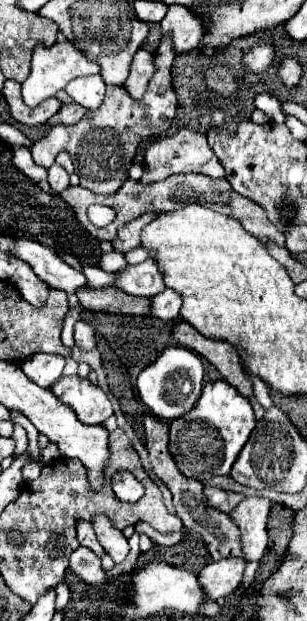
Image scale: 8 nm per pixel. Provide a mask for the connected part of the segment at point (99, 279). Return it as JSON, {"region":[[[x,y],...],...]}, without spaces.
{"region":[[[83,264],[83,274],[87,276],[91,288],[103,288],[103,286],[111,286],[111,282],[115,280],[117,274],[111,274],[111,272],[105,272],[105,270],[99,270],[95,266],[89,266],[89,264]]]}

